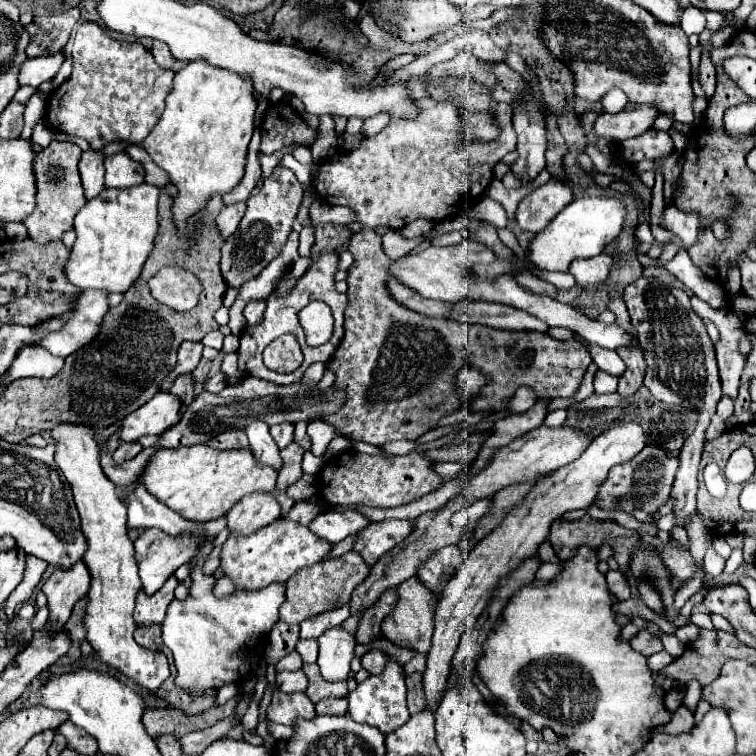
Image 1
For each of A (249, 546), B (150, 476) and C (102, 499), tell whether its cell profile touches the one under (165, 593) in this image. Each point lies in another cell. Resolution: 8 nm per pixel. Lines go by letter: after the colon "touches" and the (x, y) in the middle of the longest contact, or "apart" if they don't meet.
A: apart
B: apart
C: touches (134, 608)

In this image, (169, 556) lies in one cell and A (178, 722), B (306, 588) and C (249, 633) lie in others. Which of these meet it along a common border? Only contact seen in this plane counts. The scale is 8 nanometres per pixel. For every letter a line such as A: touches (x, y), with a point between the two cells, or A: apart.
A: apart
B: apart
C: touches (179, 537)

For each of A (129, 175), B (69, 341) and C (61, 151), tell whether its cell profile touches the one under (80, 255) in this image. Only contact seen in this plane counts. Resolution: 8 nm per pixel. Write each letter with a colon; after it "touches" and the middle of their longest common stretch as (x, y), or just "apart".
A: touches (124, 187)
B: touches (94, 289)
C: touches (76, 214)

